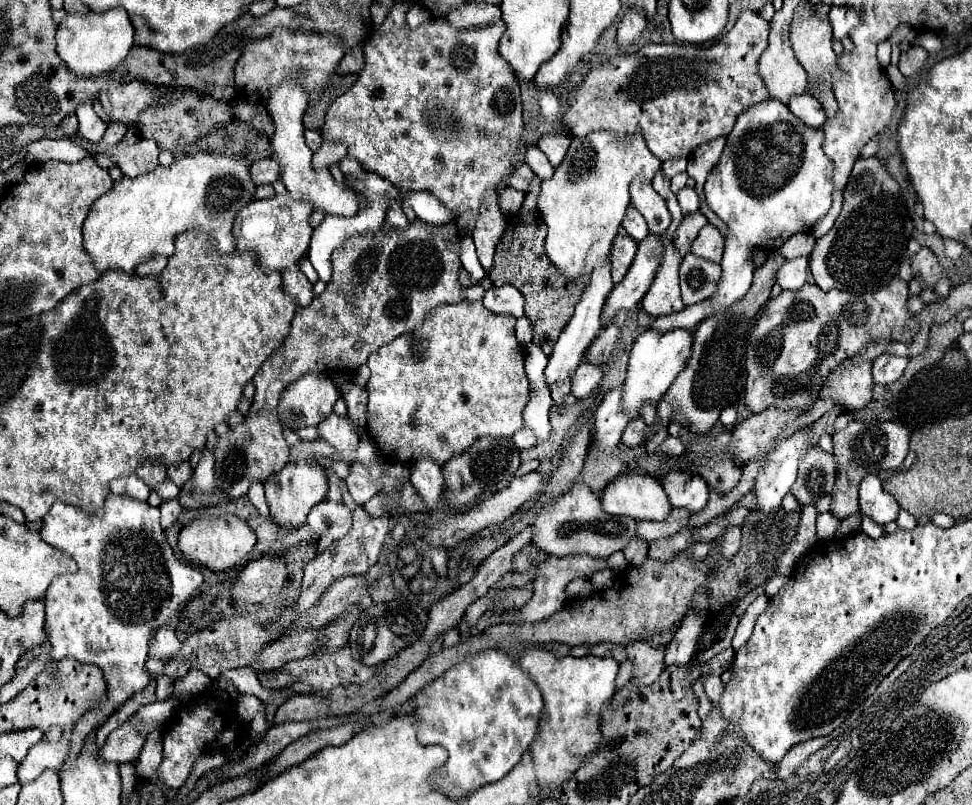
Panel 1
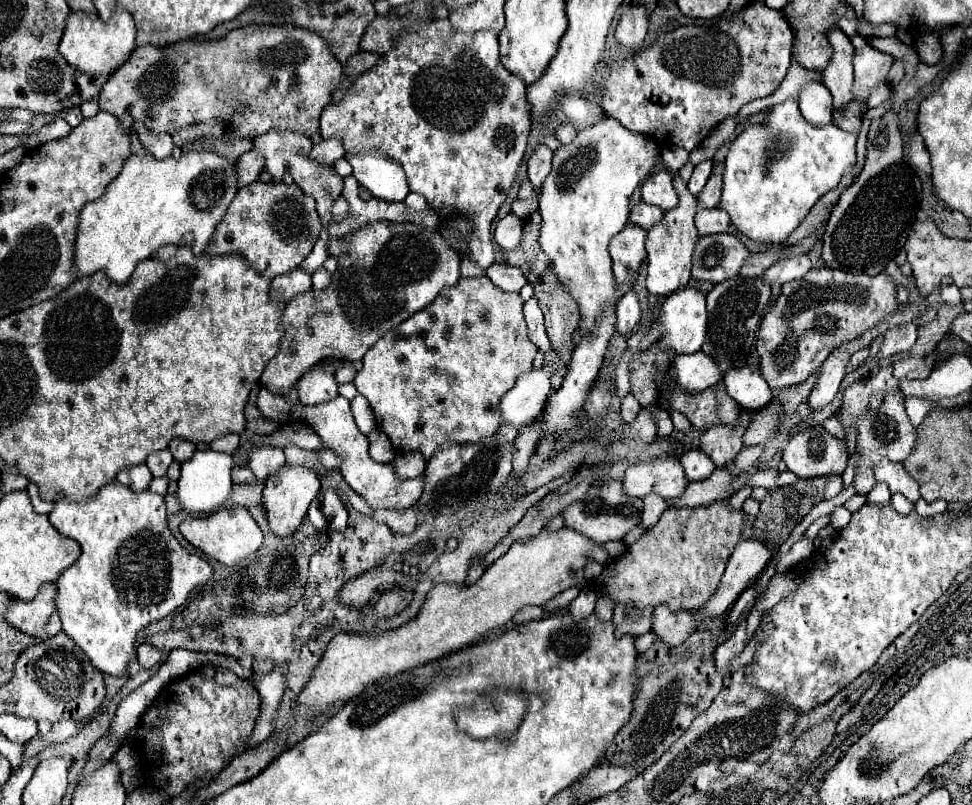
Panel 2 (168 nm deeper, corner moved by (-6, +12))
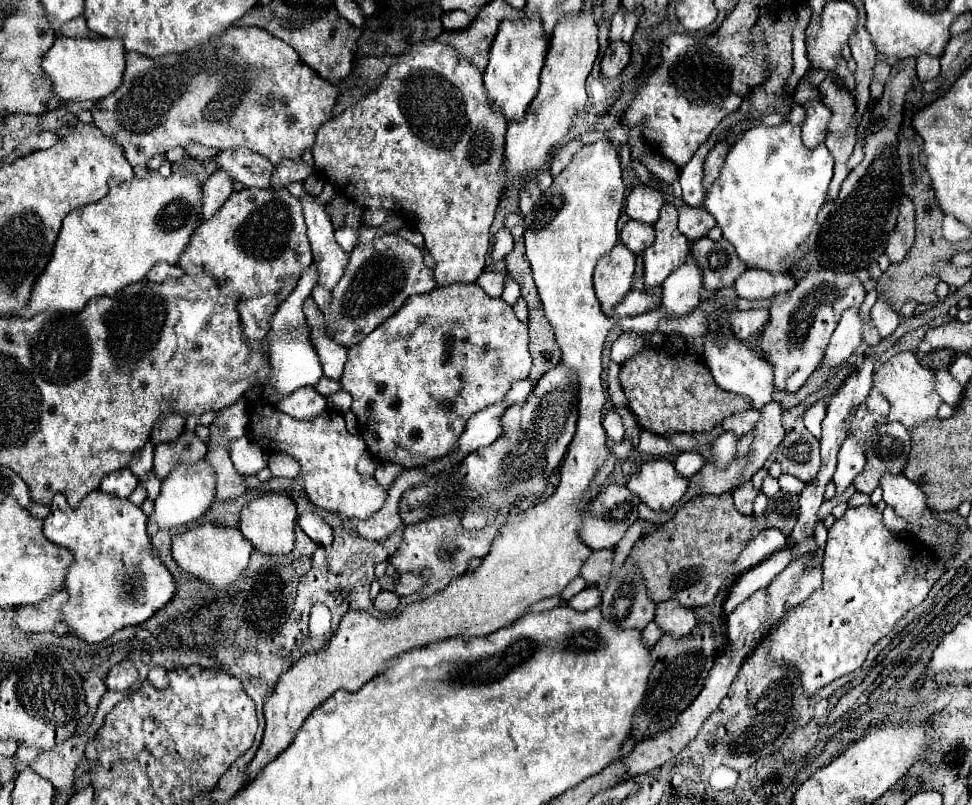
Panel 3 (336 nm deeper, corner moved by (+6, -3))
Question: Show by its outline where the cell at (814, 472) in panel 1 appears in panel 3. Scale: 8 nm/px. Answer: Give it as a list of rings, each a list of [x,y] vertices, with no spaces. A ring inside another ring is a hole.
[[[791,430],[777,448],[777,462],[783,474],[791,474],[801,482],[811,482],[821,466],[819,440],[809,430]]]

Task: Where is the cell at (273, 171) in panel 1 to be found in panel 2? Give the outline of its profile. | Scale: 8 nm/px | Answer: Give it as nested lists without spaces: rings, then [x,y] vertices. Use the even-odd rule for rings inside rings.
[[[247,151],[237,159],[235,171],[237,171],[237,185],[239,187],[253,183],[253,181],[257,181],[259,173],[263,171],[263,157],[259,157],[255,151]]]

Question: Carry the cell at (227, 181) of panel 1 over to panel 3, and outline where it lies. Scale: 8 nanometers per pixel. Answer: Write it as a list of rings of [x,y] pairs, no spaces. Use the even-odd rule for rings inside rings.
[[[187,170],[173,172],[169,178],[163,178],[159,172],[149,172],[147,178],[133,178],[131,182],[118,182],[109,186],[109,194],[91,206],[69,212],[63,220],[53,256],[39,280],[35,282],[33,296],[21,316],[35,316],[45,310],[61,312],[81,312],[83,306],[95,296],[111,296],[123,290],[127,284],[139,282],[157,262],[177,264],[185,252],[189,238],[199,226],[199,208],[203,206],[203,188],[201,182]]]

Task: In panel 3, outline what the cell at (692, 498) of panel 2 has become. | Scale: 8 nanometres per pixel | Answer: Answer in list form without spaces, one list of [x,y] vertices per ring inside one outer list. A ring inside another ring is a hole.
[[[743,456],[739,460],[733,460],[725,468],[717,468],[715,464],[705,464],[697,474],[697,492],[695,496],[719,496],[733,488],[737,476],[747,466],[749,458]]]

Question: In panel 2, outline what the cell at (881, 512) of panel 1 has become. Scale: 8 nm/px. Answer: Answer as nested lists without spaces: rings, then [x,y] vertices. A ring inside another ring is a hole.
[[[879,461],[875,467],[875,477],[877,477],[877,483],[887,483],[891,493],[895,491],[901,491],[911,503],[915,503],[921,493],[919,493],[919,483],[905,471],[903,463],[893,463],[893,461]]]

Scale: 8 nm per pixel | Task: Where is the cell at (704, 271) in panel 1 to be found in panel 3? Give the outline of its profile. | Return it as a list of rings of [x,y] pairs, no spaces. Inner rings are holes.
[[[701,238],[691,244],[691,256],[703,274],[703,288],[719,290],[733,286],[733,282],[745,272],[745,264],[735,254],[735,248],[725,240]],[[731,250],[731,254],[727,254]]]

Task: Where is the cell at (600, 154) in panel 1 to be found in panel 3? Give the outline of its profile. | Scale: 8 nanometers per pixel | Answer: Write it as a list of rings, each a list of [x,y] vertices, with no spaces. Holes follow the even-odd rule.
[[[597,140],[591,146],[583,146],[571,160],[571,164],[553,178],[553,184],[549,190],[543,194],[537,212],[533,218],[529,218],[525,224],[525,252],[527,260],[531,264],[533,280],[539,290],[539,298],[543,302],[545,318],[551,322],[555,328],[557,344],[561,348],[561,362],[575,370],[579,374],[579,420],[577,420],[577,432],[573,436],[573,442],[569,444],[567,458],[561,468],[561,482],[551,498],[545,502],[529,508],[527,512],[521,512],[513,516],[501,530],[499,536],[495,538],[489,554],[483,558],[481,566],[473,572],[467,572],[459,578],[453,578],[451,584],[443,592],[435,592],[433,596],[409,604],[399,616],[391,618],[373,618],[367,612],[359,610],[349,610],[343,618],[341,624],[335,632],[335,636],[329,640],[325,648],[321,648],[315,654],[305,654],[295,666],[285,672],[279,682],[275,684],[273,692],[269,694],[265,702],[265,736],[263,742],[253,758],[253,762],[247,766],[247,776],[249,780],[255,780],[257,774],[267,766],[267,762],[275,760],[297,736],[299,728],[307,720],[307,716],[319,708],[327,698],[331,698],[337,690],[345,692],[357,692],[361,690],[369,680],[379,676],[391,658],[397,658],[405,652],[411,652],[415,648],[423,648],[435,642],[443,642],[449,638],[463,638],[471,640],[477,636],[489,636],[509,624],[513,624],[517,618],[521,618],[527,608],[539,600],[559,596],[565,586],[579,576],[581,566],[585,560],[591,556],[591,548],[587,548],[579,540],[579,526],[581,526],[581,516],[585,508],[579,508],[581,498],[589,492],[591,480],[597,476],[599,468],[603,466],[607,454],[607,436],[601,426],[603,418],[603,404],[605,404],[605,394],[603,394],[603,384],[601,384],[601,350],[607,332],[613,328],[613,322],[603,314],[601,304],[595,296],[593,290],[593,268],[599,256],[611,252],[611,248],[617,244],[617,218],[621,214],[625,200],[625,184],[621,178],[621,162],[619,162],[619,152],[611,140]]]

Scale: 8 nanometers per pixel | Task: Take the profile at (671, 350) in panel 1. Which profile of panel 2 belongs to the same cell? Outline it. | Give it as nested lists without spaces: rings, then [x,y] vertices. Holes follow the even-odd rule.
[[[687,285],[671,293],[661,307],[661,335],[659,341],[663,347],[671,347],[679,353],[695,353],[701,349],[707,335],[707,311],[705,311],[705,295],[695,287]]]

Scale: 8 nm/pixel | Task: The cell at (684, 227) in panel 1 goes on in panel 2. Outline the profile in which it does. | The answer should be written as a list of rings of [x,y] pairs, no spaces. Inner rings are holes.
[[[715,163],[705,189],[697,197],[699,203],[703,207],[709,207],[709,209],[711,207],[717,207],[719,205],[719,199],[721,199],[721,187],[723,187],[723,163]]]

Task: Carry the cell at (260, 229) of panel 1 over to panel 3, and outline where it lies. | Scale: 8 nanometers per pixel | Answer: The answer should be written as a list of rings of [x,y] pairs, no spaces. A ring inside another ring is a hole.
[[[245,188],[233,192],[215,216],[195,230],[179,266],[187,274],[207,272],[215,276],[221,292],[253,298],[279,292],[285,286],[285,280],[303,274],[311,262],[313,256],[305,236],[305,220],[299,200],[291,196],[287,188]]]

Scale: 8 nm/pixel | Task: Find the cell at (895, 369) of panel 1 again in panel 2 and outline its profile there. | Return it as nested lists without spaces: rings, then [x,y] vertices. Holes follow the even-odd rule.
[[[905,323],[903,327],[889,329],[881,347],[881,357],[891,357],[897,353],[907,353],[917,339],[915,323]]]

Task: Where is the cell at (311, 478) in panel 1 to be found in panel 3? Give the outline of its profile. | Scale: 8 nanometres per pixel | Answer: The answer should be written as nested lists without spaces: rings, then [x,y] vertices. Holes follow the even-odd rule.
[[[267,492],[255,500],[251,500],[241,510],[241,534],[263,554],[289,554],[293,550],[293,528],[297,520],[297,506],[287,494]]]

